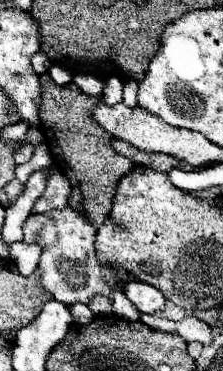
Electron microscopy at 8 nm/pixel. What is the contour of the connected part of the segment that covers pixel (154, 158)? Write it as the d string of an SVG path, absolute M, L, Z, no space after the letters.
M112 139L112 149L116 149L116 153L122 153L130 161L134 161L136 165L144 165L144 167L150 167L150 169L156 169L156 171L168 173L174 167L182 167L184 171L190 171L190 165L178 161L176 157L170 157L170 155L164 155L164 153L160 153L160 155L158 153L142 153L142 151L134 149L132 145L126 145L126 141Z

